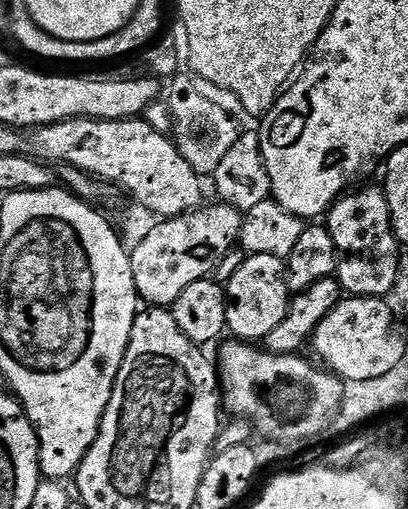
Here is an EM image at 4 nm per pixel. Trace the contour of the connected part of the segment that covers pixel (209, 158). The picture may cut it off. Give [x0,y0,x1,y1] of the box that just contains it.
[167,73,241,179]

